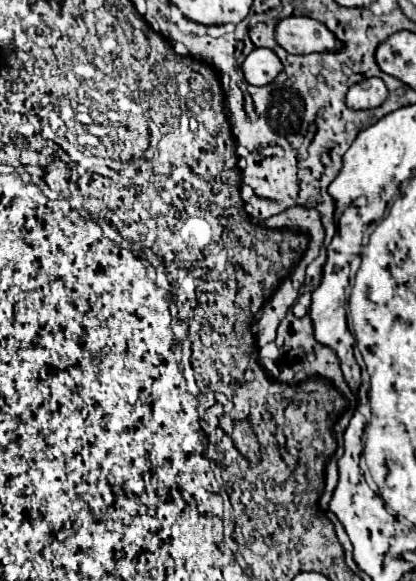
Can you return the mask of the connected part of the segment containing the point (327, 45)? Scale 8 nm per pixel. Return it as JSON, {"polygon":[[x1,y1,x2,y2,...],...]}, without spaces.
{"polygon":[[291,16,281,20,277,26,277,42,289,54,337,52,343,46,343,42,327,30,325,24,307,16]]}

